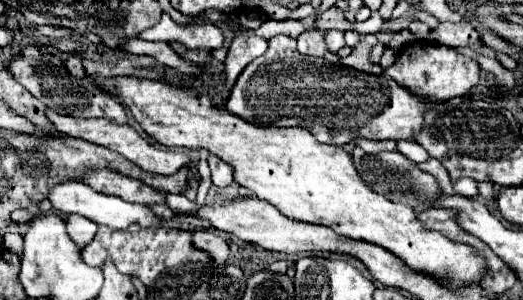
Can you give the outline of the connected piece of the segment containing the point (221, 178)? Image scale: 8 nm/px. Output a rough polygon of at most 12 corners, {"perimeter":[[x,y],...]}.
{"perimeter":[[209,156],[211,180],[215,186],[233,182],[233,166]]}

